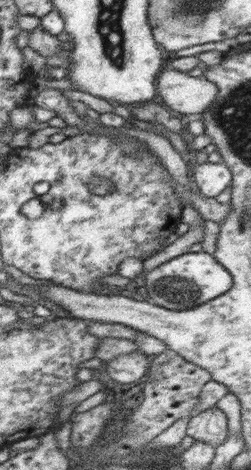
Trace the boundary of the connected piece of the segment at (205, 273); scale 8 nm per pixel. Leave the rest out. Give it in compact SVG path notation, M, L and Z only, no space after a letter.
M188 252L175 258L166 259L162 265L149 271L146 276L146 289L153 303L166 309L187 310L230 291L233 276L226 271L213 254Z

